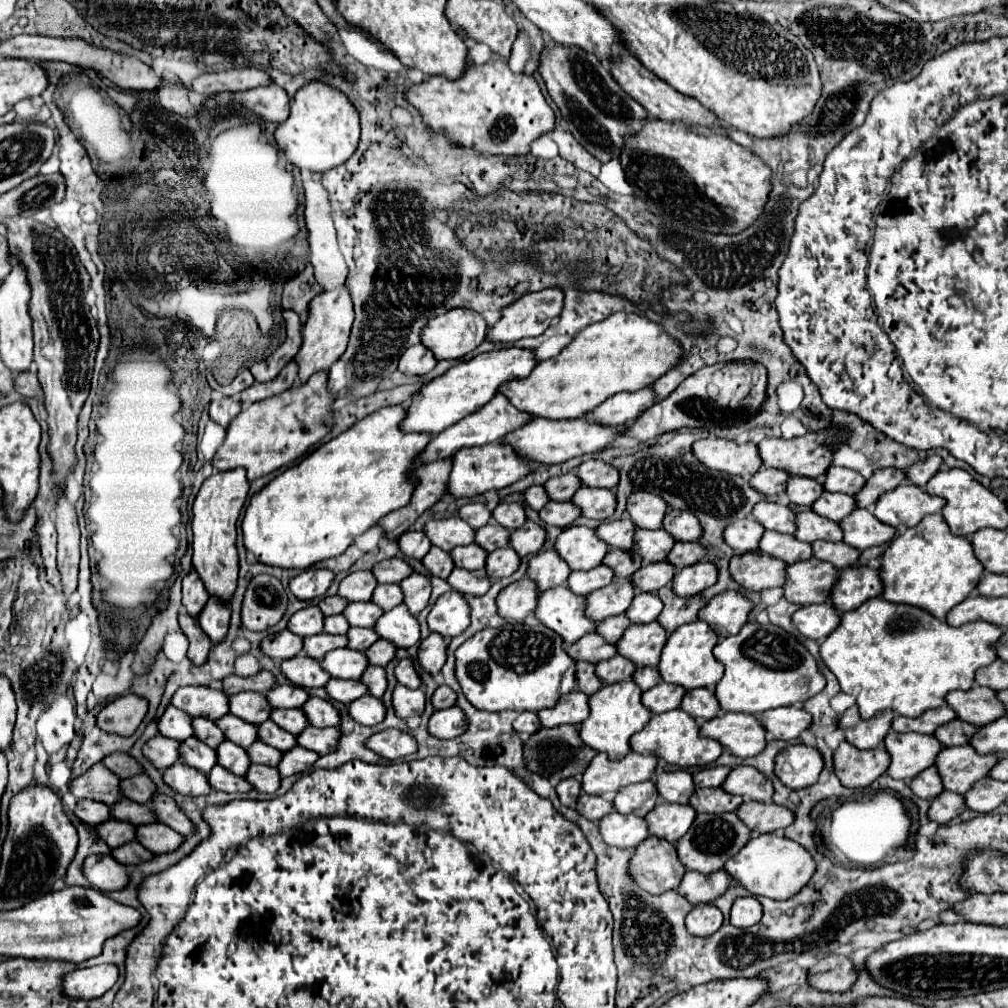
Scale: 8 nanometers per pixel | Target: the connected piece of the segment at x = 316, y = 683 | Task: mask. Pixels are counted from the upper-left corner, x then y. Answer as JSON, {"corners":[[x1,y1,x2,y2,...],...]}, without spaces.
{"corners":[[299,653,291,659,281,661,283,675,297,687,323,687,329,681,329,673,325,673,319,661]]}

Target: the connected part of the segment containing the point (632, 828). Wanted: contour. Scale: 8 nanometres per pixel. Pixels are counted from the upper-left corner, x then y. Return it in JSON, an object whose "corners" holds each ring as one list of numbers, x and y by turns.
{"corners":[[617,811,601,817,599,833,607,845,621,849,635,849,643,839,649,837,645,819,637,815,621,815]]}

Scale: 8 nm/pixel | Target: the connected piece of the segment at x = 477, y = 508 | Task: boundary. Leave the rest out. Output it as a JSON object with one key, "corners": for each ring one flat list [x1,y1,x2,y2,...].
{"corners":[[467,503,459,509,459,517,463,521,467,521,473,529,479,529,483,525,489,523,491,519,491,511,483,505,483,503]]}

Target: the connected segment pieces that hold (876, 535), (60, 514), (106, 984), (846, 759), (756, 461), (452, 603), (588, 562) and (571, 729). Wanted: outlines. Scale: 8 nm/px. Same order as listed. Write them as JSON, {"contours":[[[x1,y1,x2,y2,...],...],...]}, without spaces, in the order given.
{"contours":[[[855,509,843,521,839,521,839,527,843,531,843,543,847,543,859,551,875,547,875,545,883,545,895,533,893,527,881,523,867,509]],[[65,493,59,495,55,513,57,513,57,533,59,533,57,567,65,585,67,609,71,609,69,597,77,589,77,571,79,571,79,525,77,525,75,507,67,501]],[[95,965,87,969,77,969,63,977,61,989,69,999,97,999,105,995,119,977,119,969,115,965]],[[841,741,833,753,833,769,841,785,849,789,869,787,879,775,889,767,889,755,883,747,877,749,857,749,847,741]],[[701,439,693,443,693,455,709,469,727,475,753,475,761,469,761,457,755,443,737,445,727,439]],[[457,591,443,593,431,607,427,625,431,633,439,633,447,639,461,635,469,627,469,605,465,597]],[[567,527,555,541,555,551,571,571,589,571,601,565,609,547,589,527]],[[561,725,561,727,553,727,553,729,539,729,537,733,533,733,533,737,529,737,529,741,523,743,523,757,525,757,525,767,531,773,537,773,541,777,549,777,549,775,557,775,559,779,567,779,567,777,575,777,575,775,583,775,585,767,589,767,591,759,597,755,597,751,593,751,591,747,587,747,575,725]]]}

